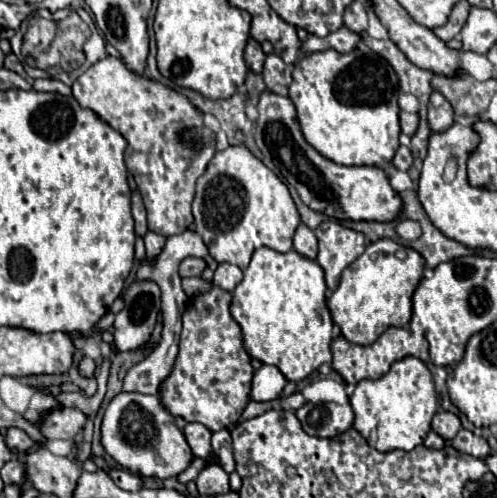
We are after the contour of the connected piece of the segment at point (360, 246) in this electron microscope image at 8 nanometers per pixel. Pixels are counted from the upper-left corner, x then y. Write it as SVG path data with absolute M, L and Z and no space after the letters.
M323 222L315 236L319 240L317 264L325 272L329 290L335 290L339 284L341 272L365 250L365 236L361 232L343 228L337 222Z

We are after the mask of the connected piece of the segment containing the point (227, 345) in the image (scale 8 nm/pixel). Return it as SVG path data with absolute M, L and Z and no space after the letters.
M221 288L199 294L187 302L183 312L183 330L179 356L167 380L161 384L161 402L185 422L199 422L211 432L237 424L249 402L251 356L243 350L241 328L229 312L231 294Z

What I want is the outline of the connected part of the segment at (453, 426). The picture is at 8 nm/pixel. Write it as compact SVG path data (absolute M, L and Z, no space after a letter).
M437 412L435 418L433 418L433 430L443 438L443 440L451 440L461 428L461 422L457 418L457 414L453 412Z

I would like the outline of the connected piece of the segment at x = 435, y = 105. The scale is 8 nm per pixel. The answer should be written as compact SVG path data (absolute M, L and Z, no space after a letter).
M433 92L429 98L429 126L433 132L447 130L453 124L453 108L441 92Z

